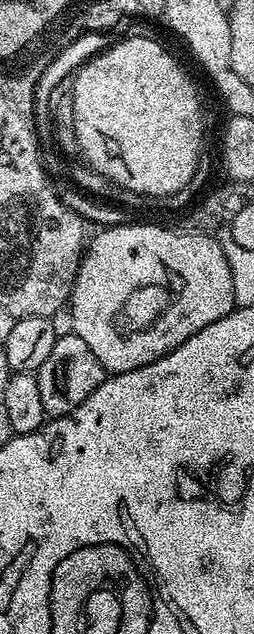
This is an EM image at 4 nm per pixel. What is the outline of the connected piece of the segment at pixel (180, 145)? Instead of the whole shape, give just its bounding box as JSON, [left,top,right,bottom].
[73,36,204,199]

